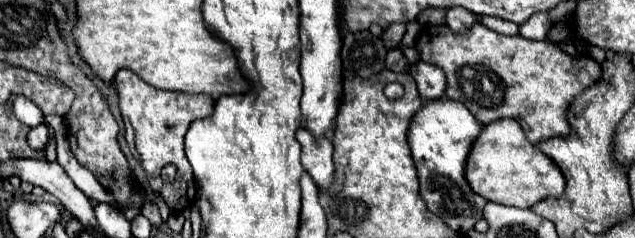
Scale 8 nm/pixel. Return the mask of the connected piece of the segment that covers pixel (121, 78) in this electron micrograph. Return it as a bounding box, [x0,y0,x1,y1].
[115,68,215,212]

